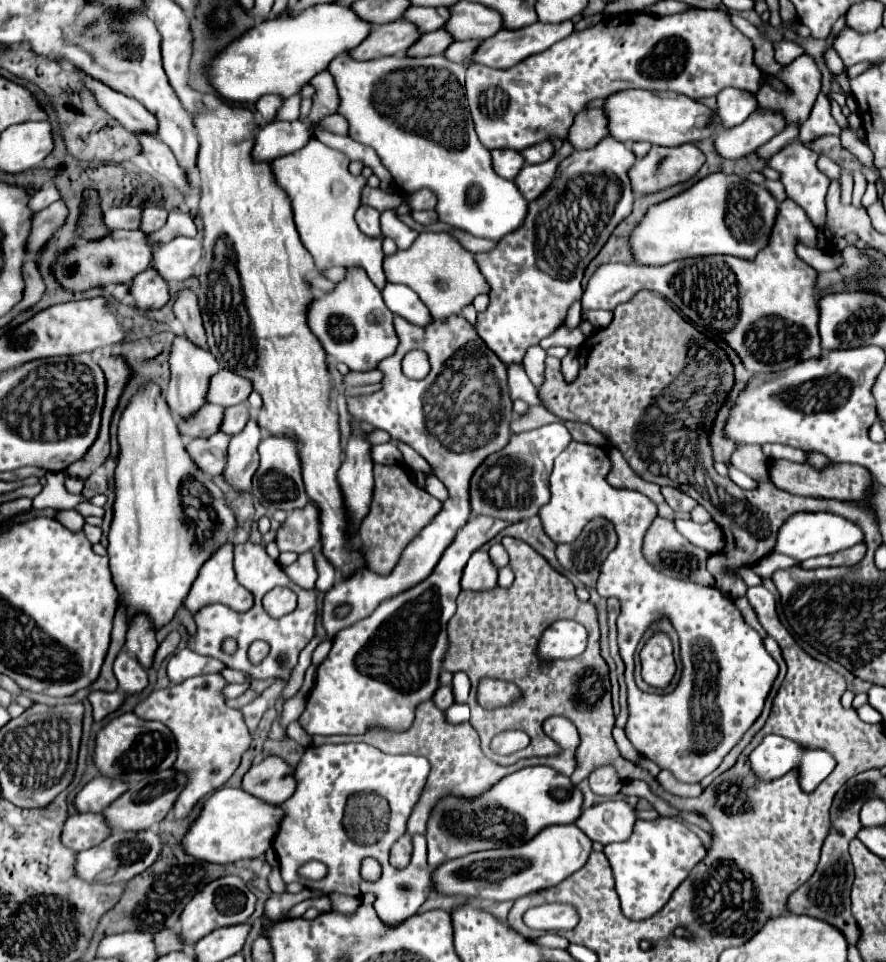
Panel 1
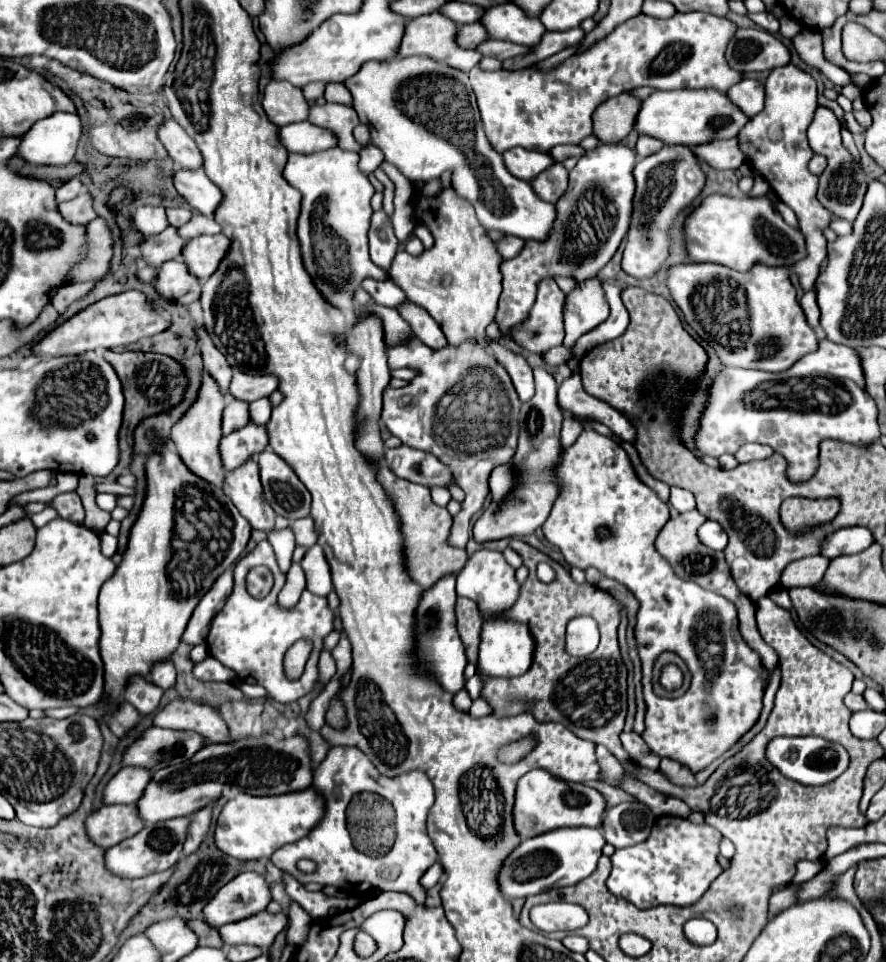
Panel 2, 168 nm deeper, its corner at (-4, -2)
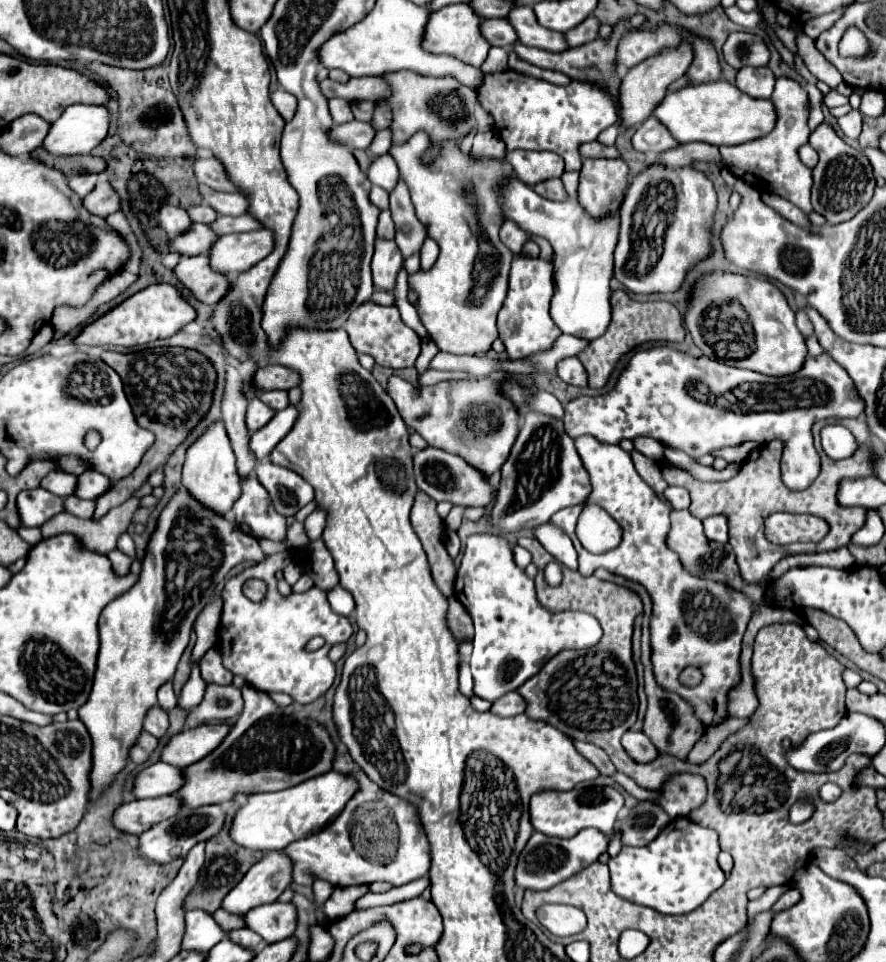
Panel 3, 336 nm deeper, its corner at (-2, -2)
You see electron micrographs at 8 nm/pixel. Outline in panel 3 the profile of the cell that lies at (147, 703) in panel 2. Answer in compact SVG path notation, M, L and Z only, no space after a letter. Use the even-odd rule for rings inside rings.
M154 705L148 713L146 713L146 719L144 719L144 729L148 733L152 733L154 737L162 737L168 729L168 713L160 707L160 705Z

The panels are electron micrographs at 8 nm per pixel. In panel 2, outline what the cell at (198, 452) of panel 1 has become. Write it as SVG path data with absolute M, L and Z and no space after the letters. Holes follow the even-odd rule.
M246 425L220 441L220 453L222 453L222 463L226 471L232 471L234 467L240 467L246 463L246 459L252 459L258 455L258 451L268 447L268 435L266 435L266 425Z

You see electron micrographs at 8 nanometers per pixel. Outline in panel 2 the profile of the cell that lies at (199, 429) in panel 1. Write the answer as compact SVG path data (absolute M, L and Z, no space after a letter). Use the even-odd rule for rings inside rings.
M232 401L224 409L224 419L222 419L222 435L230 435L232 431L238 431L250 423L250 413L248 413L248 403L242 401Z

